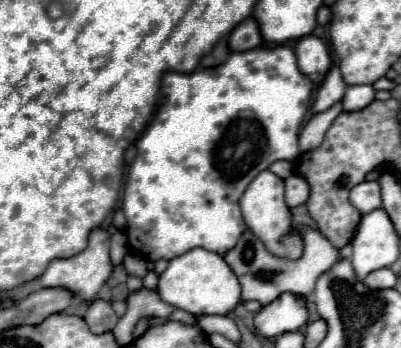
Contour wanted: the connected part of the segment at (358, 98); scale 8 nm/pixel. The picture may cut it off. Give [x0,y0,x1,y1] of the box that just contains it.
[343,84,375,110]

